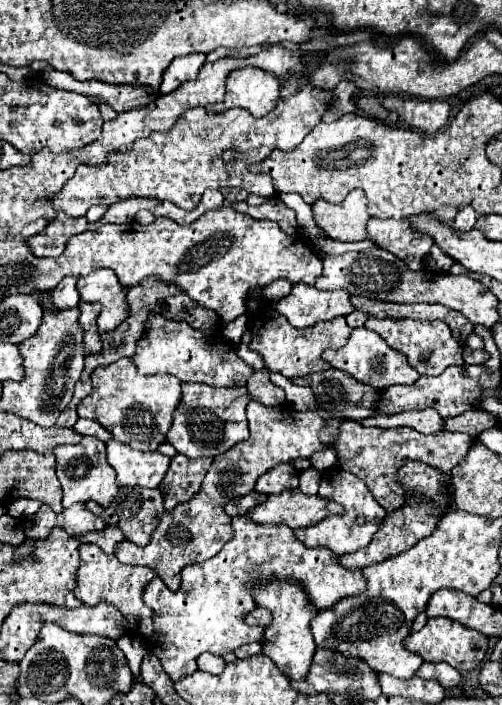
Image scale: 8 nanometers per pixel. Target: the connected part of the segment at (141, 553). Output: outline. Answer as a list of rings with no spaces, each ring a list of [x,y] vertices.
[[[251,400],[247,404],[247,420],[249,420],[251,436],[235,444],[225,454],[213,458],[213,464],[205,474],[205,480],[199,492],[187,502],[177,504],[173,510],[163,512],[147,546],[137,546],[137,544],[131,544],[129,540],[123,540],[117,544],[115,556],[123,564],[147,566],[157,572],[157,576],[165,582],[169,590],[177,590],[181,582],[179,572],[185,566],[213,558],[215,554],[219,554],[223,544],[231,538],[231,532],[233,532],[231,518],[223,510],[223,506],[229,500],[253,492],[257,478],[263,476],[267,470],[275,468],[277,464],[293,462],[295,458],[311,458],[315,452],[323,452],[329,448],[319,440],[319,434],[327,426],[327,422],[319,416],[317,410],[301,412],[291,408],[289,404],[269,408],[269,406],[263,406],[261,402]]]

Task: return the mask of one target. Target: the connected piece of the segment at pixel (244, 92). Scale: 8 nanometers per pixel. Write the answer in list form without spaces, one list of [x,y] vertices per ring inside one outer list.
[[[241,68],[227,76],[227,92],[221,104],[205,106],[211,114],[221,114],[229,108],[245,108],[255,118],[269,114],[279,100],[279,82],[269,72],[259,68]]]

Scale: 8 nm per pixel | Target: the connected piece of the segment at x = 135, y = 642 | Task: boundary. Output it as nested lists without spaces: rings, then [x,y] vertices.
[[[123,636],[123,640],[117,640],[117,646],[123,650],[123,654],[125,654],[125,658],[127,658],[129,666],[131,666],[133,678],[135,678],[139,684],[143,684],[139,666],[141,666],[143,656],[147,654],[147,650],[145,650],[145,646],[141,644],[141,640],[139,640],[139,638],[127,638],[127,636]]]

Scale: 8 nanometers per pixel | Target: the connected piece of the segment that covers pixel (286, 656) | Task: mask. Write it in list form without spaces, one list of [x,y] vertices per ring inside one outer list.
[[[271,580],[269,584],[259,586],[253,592],[255,604],[261,608],[267,608],[271,612],[271,624],[265,628],[265,640],[263,640],[263,654],[267,654],[277,668],[291,680],[303,680],[309,672],[313,654],[315,654],[315,642],[309,630],[311,620],[317,616],[315,608],[311,608],[307,594],[299,584],[295,582],[283,582],[283,580]]]

